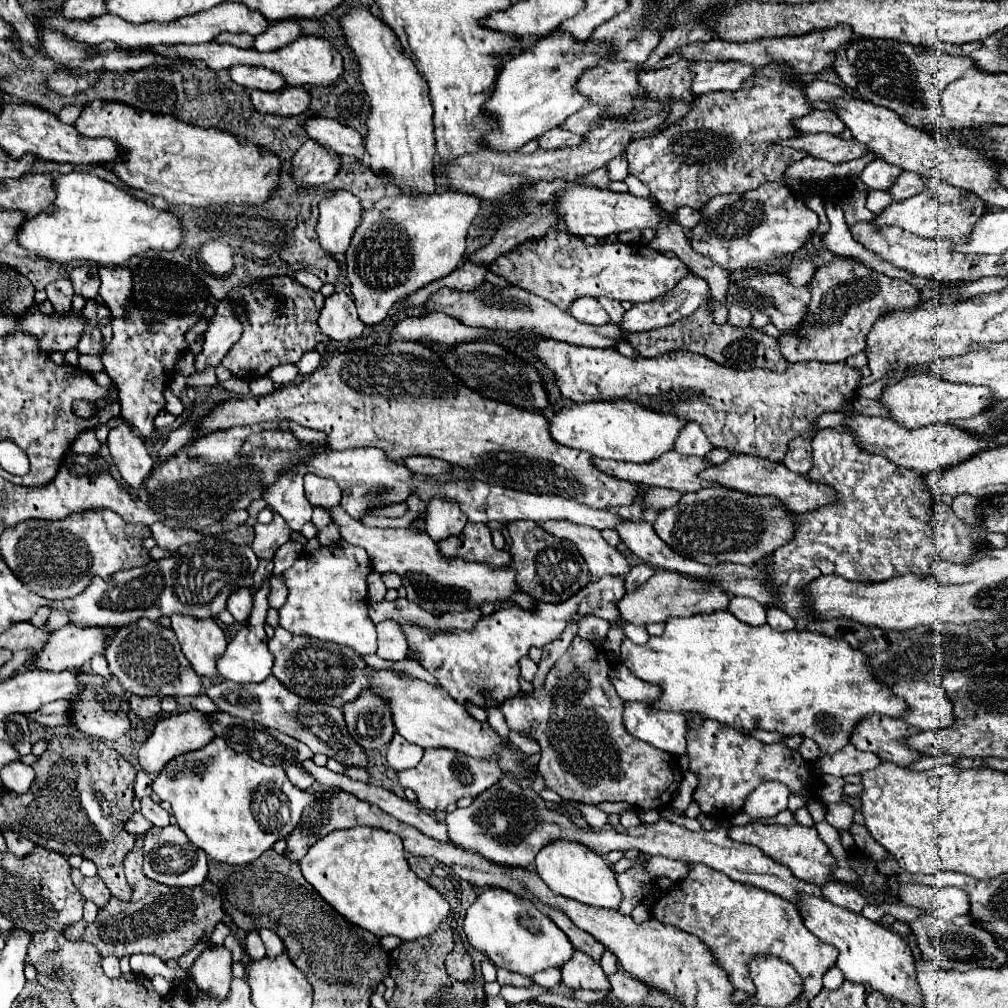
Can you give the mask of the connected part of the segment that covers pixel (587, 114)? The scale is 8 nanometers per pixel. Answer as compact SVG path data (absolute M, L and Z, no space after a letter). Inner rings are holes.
M586 104L586 106L582 106L582 110L574 112L570 118L566 118L566 122L562 122L560 128L584 136L586 130L590 130L590 126L594 126L594 122L598 122L598 106Z

